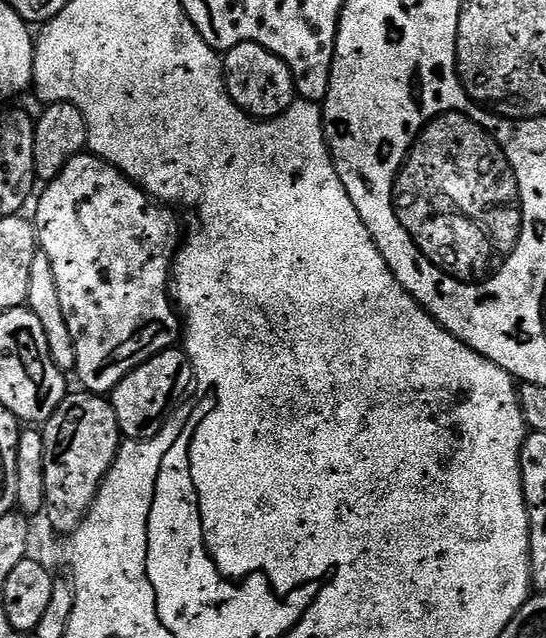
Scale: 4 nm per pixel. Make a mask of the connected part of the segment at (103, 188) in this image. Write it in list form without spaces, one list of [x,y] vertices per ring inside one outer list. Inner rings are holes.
[[[81,154],[66,162],[62,174],[47,181],[43,188],[40,201],[39,196],[35,201],[36,238],[39,251],[54,266],[58,302],[62,302],[70,338],[74,338],[75,375],[80,376],[87,391],[110,394],[130,370],[142,366],[154,354],[162,354],[162,350],[173,347],[181,339],[182,320],[170,295],[174,259],[172,227],[176,224],[173,209],[161,206],[114,166],[91,154]]]

